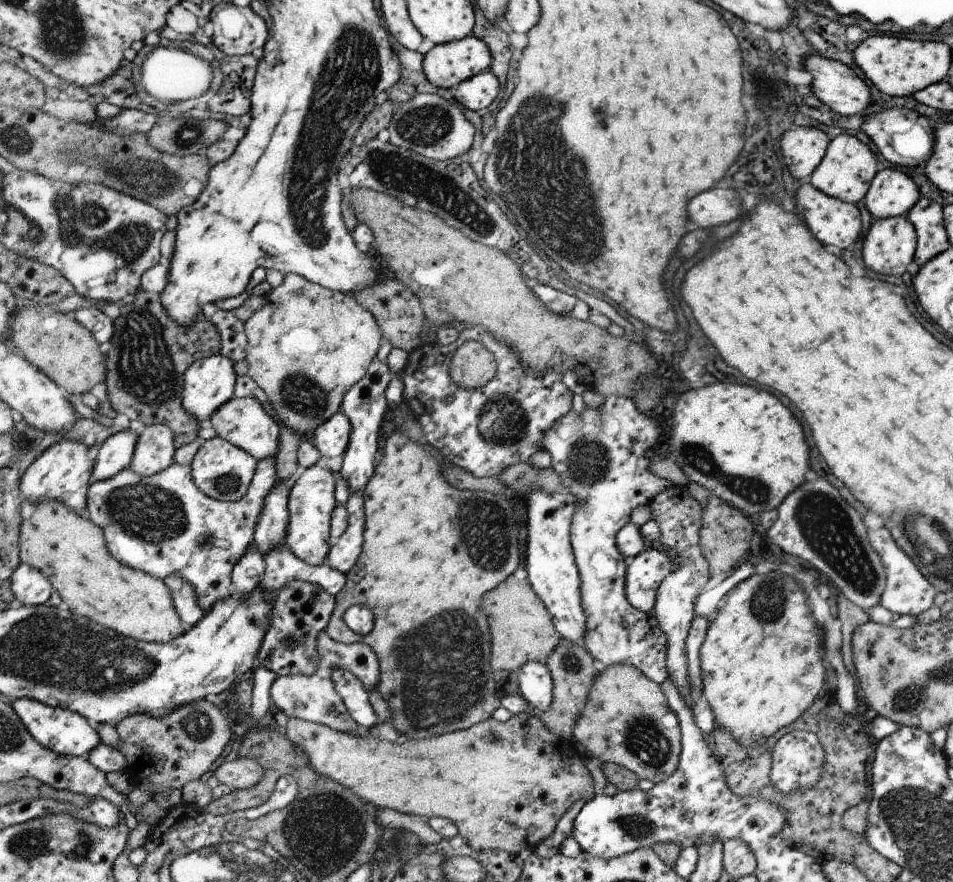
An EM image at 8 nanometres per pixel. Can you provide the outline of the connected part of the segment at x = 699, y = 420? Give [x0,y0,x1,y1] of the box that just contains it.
[666,382,810,519]

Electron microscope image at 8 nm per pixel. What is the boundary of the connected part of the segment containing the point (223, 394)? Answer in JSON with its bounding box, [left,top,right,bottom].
[182,354,237,422]

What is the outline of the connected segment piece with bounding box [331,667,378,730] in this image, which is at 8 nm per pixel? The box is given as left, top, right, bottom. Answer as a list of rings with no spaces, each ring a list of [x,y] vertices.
[[[334,667],[331,670],[331,679],[335,689],[347,705],[347,711],[359,724],[360,729],[368,730],[378,724],[377,714],[370,705],[368,692],[362,686],[361,680],[356,678],[350,670]]]

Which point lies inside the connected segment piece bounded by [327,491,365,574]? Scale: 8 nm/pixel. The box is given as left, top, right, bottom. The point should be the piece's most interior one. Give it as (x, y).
(344, 553)

